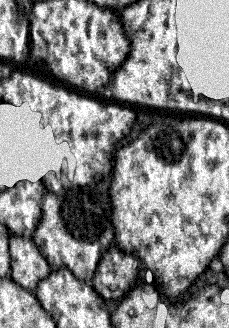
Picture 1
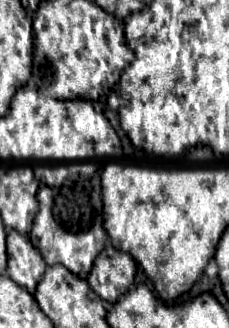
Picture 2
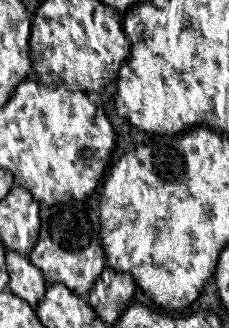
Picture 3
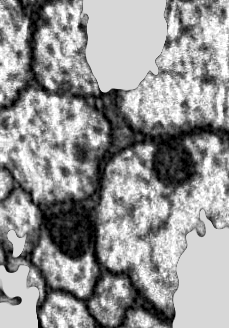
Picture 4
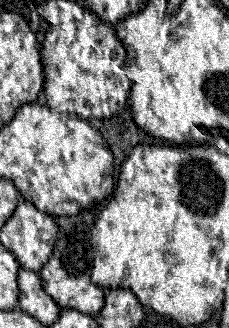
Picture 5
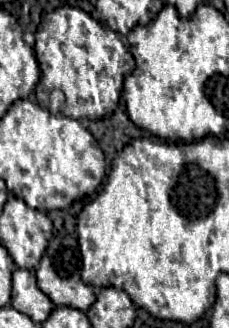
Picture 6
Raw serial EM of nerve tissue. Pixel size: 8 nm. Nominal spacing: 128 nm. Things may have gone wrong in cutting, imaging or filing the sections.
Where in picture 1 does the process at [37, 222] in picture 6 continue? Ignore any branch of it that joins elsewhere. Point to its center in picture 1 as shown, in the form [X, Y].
[20, 206]

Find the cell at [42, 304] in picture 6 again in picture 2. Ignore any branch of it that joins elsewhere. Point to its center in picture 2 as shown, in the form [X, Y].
[26, 266]

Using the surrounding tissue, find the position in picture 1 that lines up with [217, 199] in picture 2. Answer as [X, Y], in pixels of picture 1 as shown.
[219, 213]

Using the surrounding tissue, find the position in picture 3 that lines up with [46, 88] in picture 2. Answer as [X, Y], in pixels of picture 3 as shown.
[46, 77]

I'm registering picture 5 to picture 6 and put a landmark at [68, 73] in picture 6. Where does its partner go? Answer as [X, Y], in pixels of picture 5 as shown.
[76, 79]

